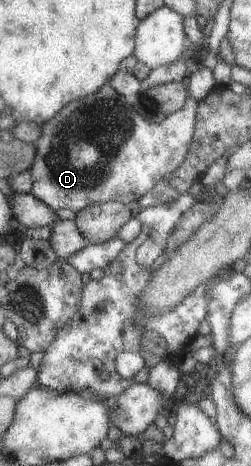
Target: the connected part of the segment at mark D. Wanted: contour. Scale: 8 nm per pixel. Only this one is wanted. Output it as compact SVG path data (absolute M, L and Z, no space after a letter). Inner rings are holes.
M111 82L105 84L94 95L70 103L54 119L41 126L43 132L36 142L38 154L35 166L31 168L35 178L32 194L56 210L70 208L76 213L98 203L122 201L128 205L134 200L139 201L165 176L174 174L187 162L195 142L200 105L198 99L191 97L182 110L171 114L164 122L155 123L142 116L130 98L120 94Z

